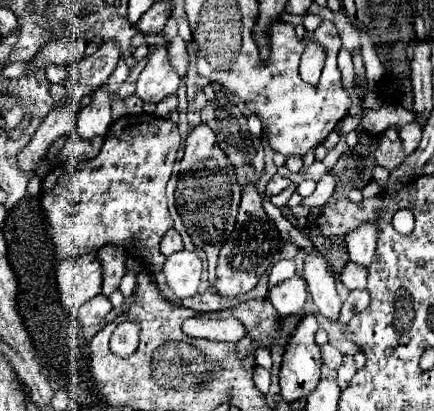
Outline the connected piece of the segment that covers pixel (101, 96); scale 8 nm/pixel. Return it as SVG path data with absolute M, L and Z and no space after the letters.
M100 87L96 89L94 99L80 111L76 119L76 133L84 139L92 139L98 135L106 135L110 125L110 93Z

